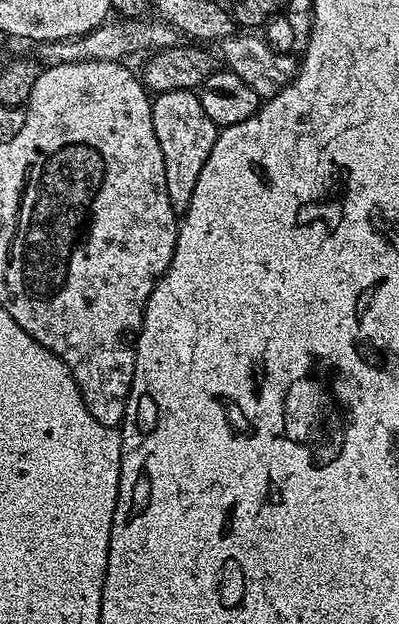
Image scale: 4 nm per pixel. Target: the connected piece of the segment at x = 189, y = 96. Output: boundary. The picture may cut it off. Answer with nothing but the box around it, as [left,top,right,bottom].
[152,90,218,212]

